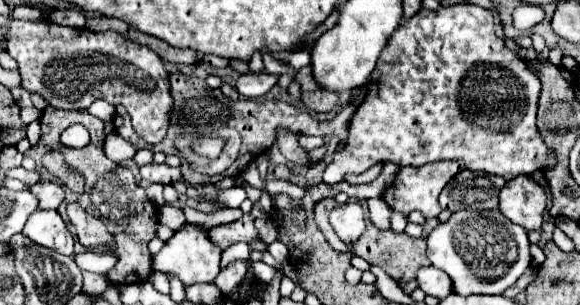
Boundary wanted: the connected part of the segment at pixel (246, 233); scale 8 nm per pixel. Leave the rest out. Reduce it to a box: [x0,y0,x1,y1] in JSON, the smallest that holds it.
[207,199,257,251]

